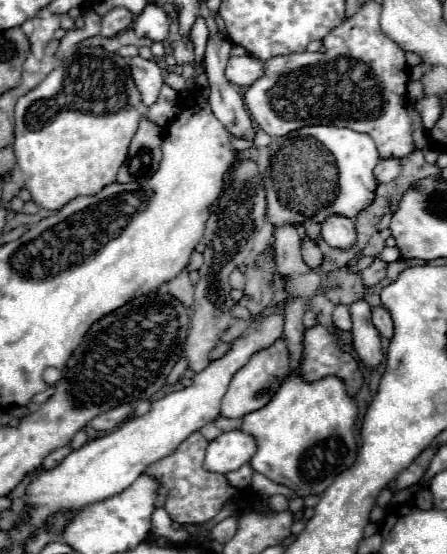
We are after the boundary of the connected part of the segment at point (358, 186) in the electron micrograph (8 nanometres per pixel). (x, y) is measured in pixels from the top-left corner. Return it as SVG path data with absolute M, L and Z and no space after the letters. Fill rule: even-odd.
M307 126L307 128L299 128L295 132L289 132L283 138L277 138L279 146L275 150L275 154L271 156L271 180L273 186L271 190L266 188L267 192L267 220L279 228L279 226L287 226L287 224L305 224L305 234L307 238L311 238L313 242L319 238L321 228L315 226L319 222L323 222L327 216L337 214L337 216L347 216L347 218L355 218L361 210L365 210L373 198L375 198L375 188L377 188L377 180L373 176L373 168L379 162L379 152L377 146L373 144L371 136L353 132L349 128L337 128L337 126ZM319 144L325 146L331 156L319 156Z

